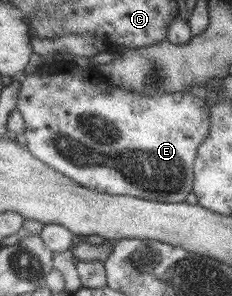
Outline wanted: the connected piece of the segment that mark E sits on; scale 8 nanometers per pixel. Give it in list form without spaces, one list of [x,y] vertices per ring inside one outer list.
[[[65,57],[54,59],[49,63],[42,61],[36,71],[22,77],[16,108],[24,120],[22,133],[26,140],[25,148],[37,158],[37,160],[43,162],[43,164],[47,164],[47,166],[50,166],[53,170],[70,178],[75,184],[84,186],[89,190],[111,195],[125,194],[127,196],[135,196],[135,198],[143,198],[143,200],[155,202],[183,202],[187,193],[192,192],[192,166],[195,160],[197,146],[205,139],[207,131],[210,130],[209,123],[211,123],[211,120],[209,120],[209,114],[207,114],[207,102],[202,98],[191,95],[188,91],[155,93],[153,95],[141,95],[131,92],[121,87],[110,85],[94,67],[90,65],[84,66],[84,62],[82,65],[79,65],[79,62],[79,57],[78,59],[76,58],[75,61]]]

